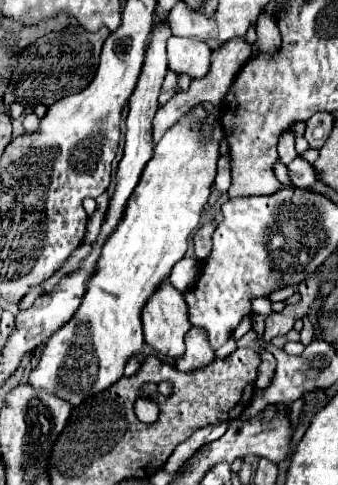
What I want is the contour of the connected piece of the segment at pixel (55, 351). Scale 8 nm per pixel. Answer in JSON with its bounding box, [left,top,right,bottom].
[29,103,225,407]

